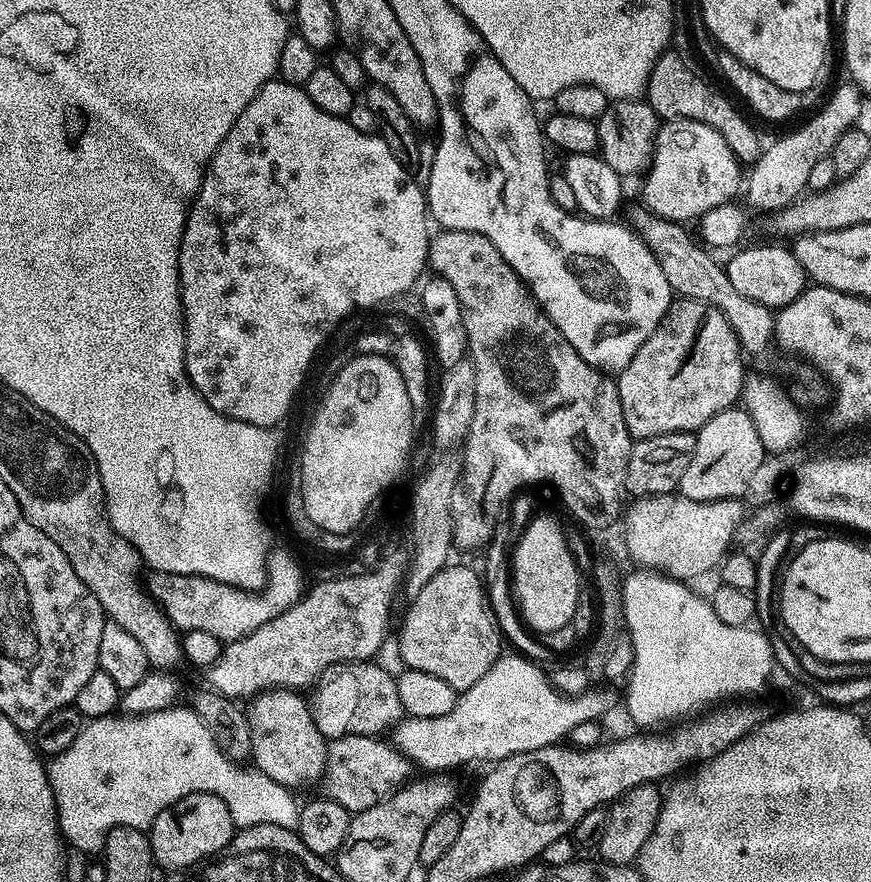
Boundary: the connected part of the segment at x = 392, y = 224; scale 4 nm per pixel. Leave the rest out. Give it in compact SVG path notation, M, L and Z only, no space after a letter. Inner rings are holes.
M273 78L262 86L262 90L258 90L258 94L254 94L254 98L250 98L250 106L246 106L246 110L238 114L238 122L230 126L230 134L222 138L218 150L214 150L204 170L196 198L188 209L178 258L180 301L184 307L184 361L190 382L196 387L196 393L211 408L231 420L275 429L276 423L291 410L292 403L296 400L296 391L303 386L304 375L307 374L316 351L327 342L328 335L355 308L372 308L375 304L387 305L395 296L417 287L428 264L430 217L425 189L421 185L419 188L415 179L417 180L417 177L404 168L398 158L394 158L383 136L354 130L347 118L326 114L326 110L318 110L318 106L310 102L299 84Z

